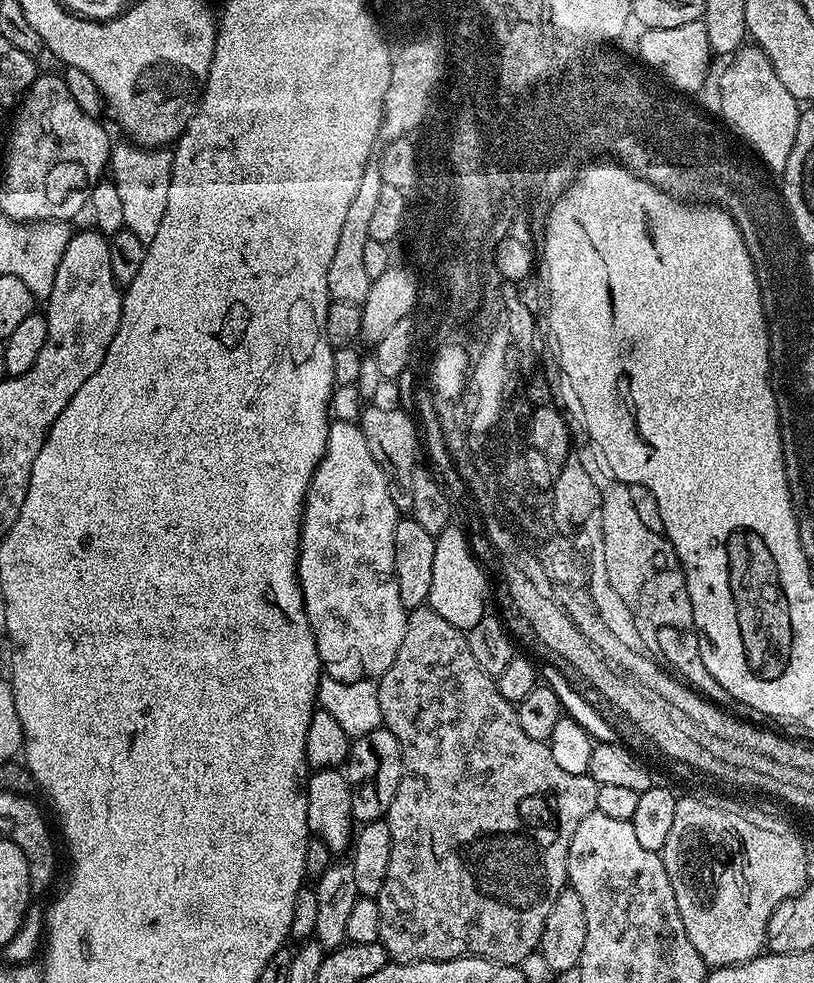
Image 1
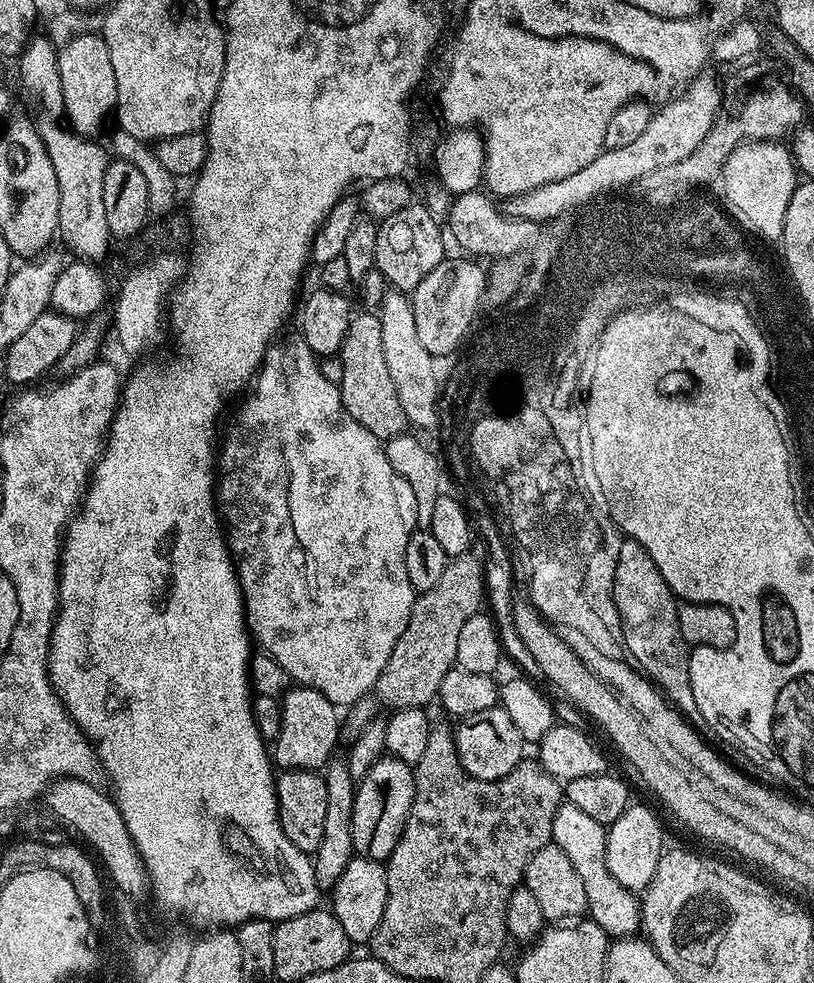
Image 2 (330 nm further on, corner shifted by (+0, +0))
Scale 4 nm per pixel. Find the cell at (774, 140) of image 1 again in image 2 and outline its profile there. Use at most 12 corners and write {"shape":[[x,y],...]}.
{"shape":[[783,143],[737,144],[718,177],[745,233],[783,237],[798,169]]}

